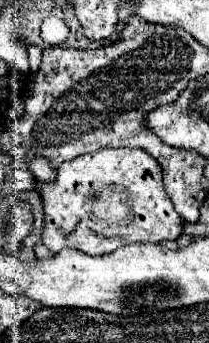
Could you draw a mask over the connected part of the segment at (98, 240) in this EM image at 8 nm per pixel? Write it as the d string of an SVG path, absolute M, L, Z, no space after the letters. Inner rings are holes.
M103 148L103 150L97 150L97 152L89 152L85 156L79 156L77 160L71 160L71 162L63 162L59 166L59 172L57 172L57 182L55 184L41 184L37 182L37 192L41 194L41 200L43 200L43 206L45 206L45 230L43 230L43 244L53 252L57 254L63 246L67 248L77 248L89 256L101 256L101 254L109 254L113 250L117 250L119 246L125 246L125 244L131 243L153 243L159 244L161 240L175 240L181 232L183 232L183 218L173 210L173 204L171 200L167 198L165 190L163 190L163 174L161 174L161 166L159 162L149 156L147 152L143 150L129 150L129 148L119 148L119 150L111 150L111 148ZM141 182L153 182L153 188L151 188L151 194L145 192L141 188ZM109 186L123 186L127 190L127 198L125 198L125 204L123 202L123 196L125 192L119 190L119 188L111 188L111 190L105 190ZM99 194L97 202L89 206L89 210L95 214L95 220L93 214L85 208L85 202L93 200L93 196Z

